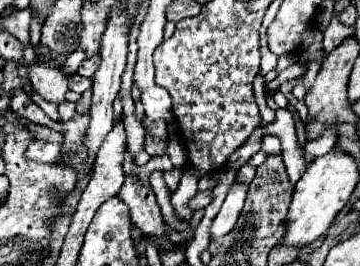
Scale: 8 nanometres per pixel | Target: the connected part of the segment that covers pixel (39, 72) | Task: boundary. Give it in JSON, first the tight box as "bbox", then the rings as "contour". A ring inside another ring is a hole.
{"bbox":[29,66,67,102],"contour":[[[29,66],[29,80],[33,84],[33,88],[49,102],[63,102],[65,100],[65,92],[67,92],[67,76],[57,70],[57,68],[49,68],[49,66]]]}

